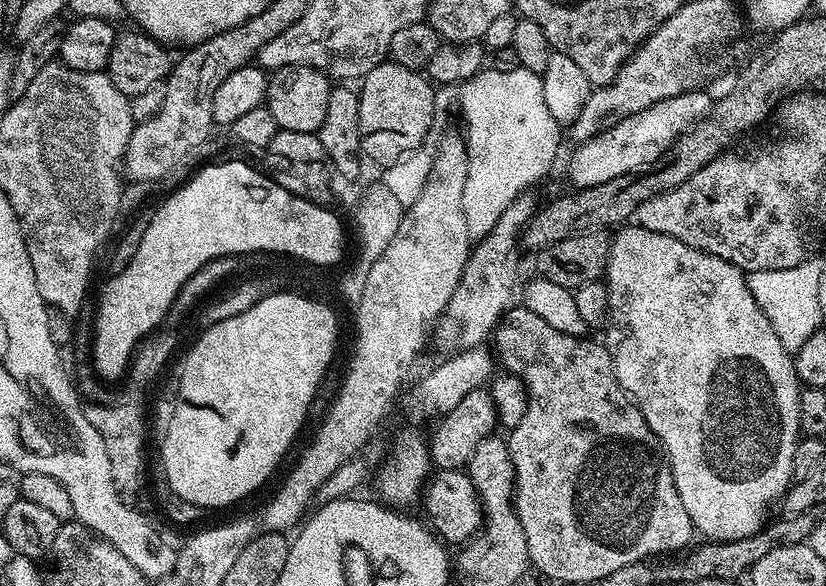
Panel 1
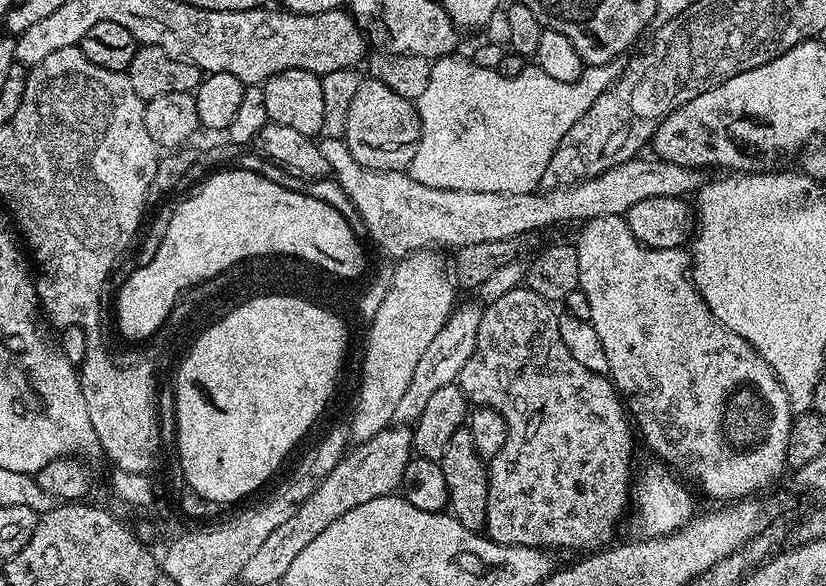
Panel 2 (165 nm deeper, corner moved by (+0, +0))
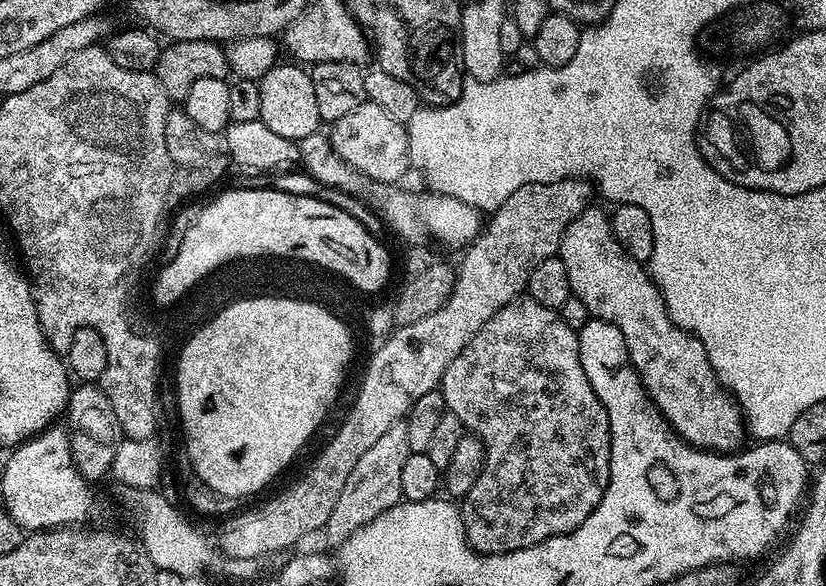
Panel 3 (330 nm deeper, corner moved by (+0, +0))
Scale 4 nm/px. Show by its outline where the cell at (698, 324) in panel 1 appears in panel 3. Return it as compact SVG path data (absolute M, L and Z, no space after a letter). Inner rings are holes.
M589 206L582 210L582 214L578 214L578 218L570 222L570 226L566 226L566 234L562 234L558 255L566 266L566 274L570 274L572 294L586 305L589 317L605 320L622 330L630 362L636 367L642 386L648 391L649 398L656 403L660 413L668 420L668 425L687 444L709 452L731 454L737 451L745 443L743 440L744 436L746 437L744 414L740 405L736 403L731 392L721 386L720 379L714 374L714 366L710 366L710 358L703 342L672 321L666 310L666 302L647 267L641 261L630 258L626 250L622 250L612 233L609 213L596 207Z

